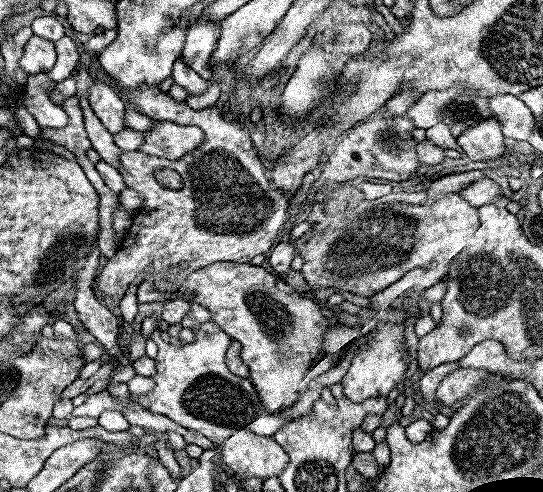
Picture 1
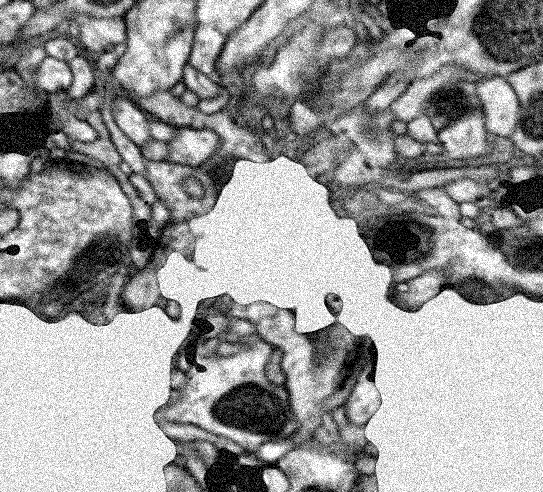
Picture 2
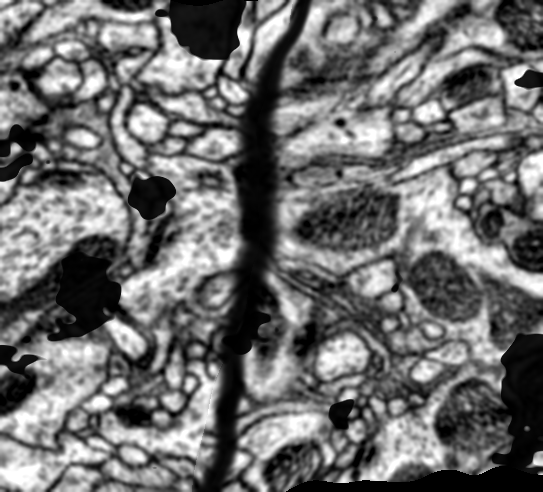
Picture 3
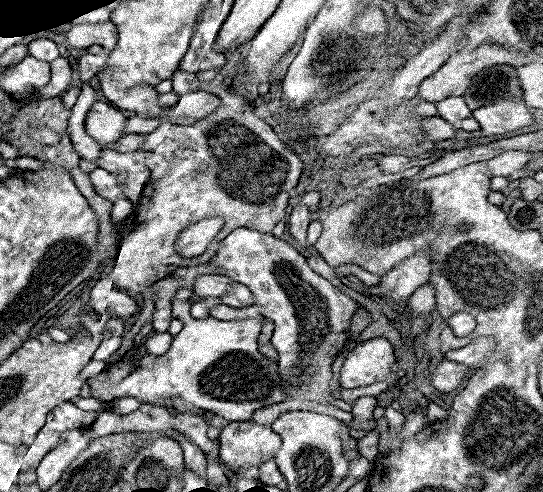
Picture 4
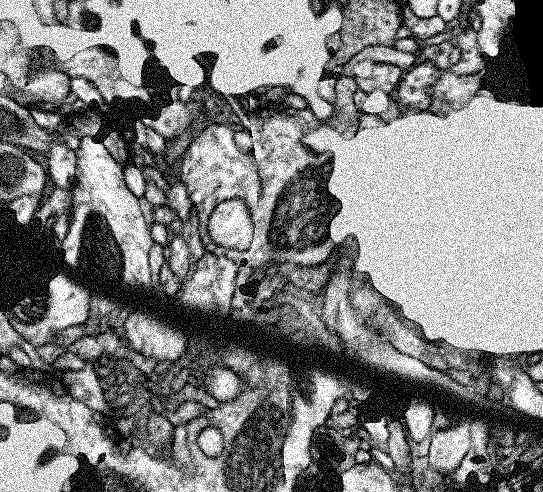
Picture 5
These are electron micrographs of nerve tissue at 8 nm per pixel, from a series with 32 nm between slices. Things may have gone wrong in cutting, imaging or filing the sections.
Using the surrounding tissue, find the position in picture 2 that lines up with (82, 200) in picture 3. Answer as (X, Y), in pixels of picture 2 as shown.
(94, 192)

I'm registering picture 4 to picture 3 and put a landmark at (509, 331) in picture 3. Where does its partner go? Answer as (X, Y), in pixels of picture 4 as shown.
(539, 317)

